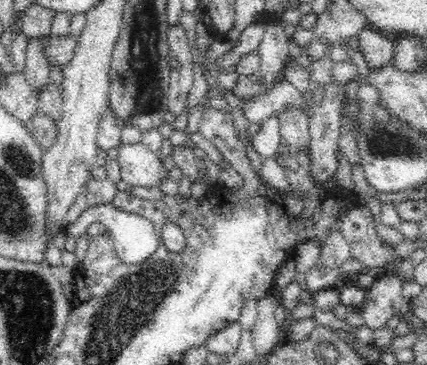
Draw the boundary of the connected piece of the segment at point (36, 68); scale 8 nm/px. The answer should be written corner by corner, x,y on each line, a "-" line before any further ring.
29,38
26,48
26,67
23,75
26,81
39,92
50,85
50,67
43,54
43,47
38,38

